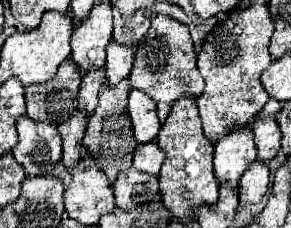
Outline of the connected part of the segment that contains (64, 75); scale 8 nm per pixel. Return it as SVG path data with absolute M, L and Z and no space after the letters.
M64 60L58 66L56 76L48 82L48 90L44 92L34 92L34 94L26 94L26 116L30 120L36 122L48 122L54 126L60 126L62 122L66 122L74 112L76 112L76 96L78 96L78 88L80 88L80 80L82 76L78 76L78 70L74 66L74 62Z

